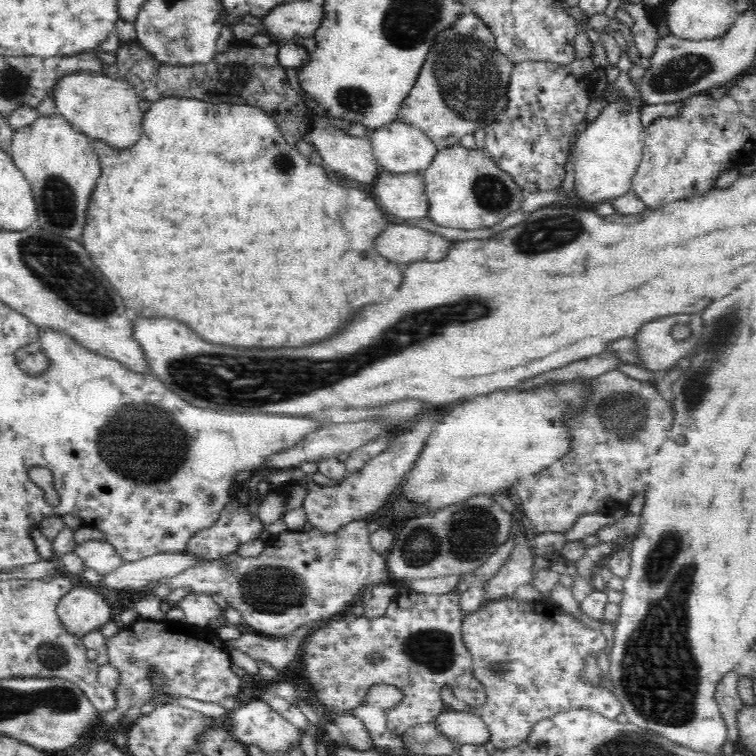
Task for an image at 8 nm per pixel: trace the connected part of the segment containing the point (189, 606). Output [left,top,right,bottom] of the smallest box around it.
[172,593,223,628]

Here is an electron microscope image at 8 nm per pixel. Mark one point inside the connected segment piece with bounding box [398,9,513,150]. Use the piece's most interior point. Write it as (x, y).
(460, 87)

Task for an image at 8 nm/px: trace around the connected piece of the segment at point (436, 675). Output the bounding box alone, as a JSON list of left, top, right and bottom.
[301,586,486,737]

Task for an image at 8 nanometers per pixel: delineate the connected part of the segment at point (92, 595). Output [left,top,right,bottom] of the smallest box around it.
[56,584,111,638]

